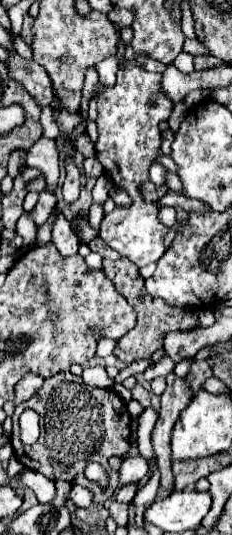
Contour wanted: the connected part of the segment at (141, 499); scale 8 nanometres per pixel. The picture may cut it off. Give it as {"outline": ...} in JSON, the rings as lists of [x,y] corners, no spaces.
{"outline":[[[155,459],[149,463],[149,467],[151,467],[151,471],[153,471],[153,477],[151,477],[149,483],[143,485],[143,487],[137,491],[137,495],[133,497],[131,505],[135,505],[135,507],[141,507],[141,505],[145,505],[145,503],[153,503],[153,501],[155,501],[155,493],[157,493],[157,487],[159,487],[159,469],[157,469]]]}

